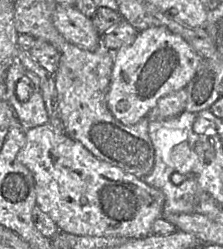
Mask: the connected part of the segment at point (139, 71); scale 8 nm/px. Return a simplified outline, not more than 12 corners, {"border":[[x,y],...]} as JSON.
{"border":[[165,27],[116,50],[107,106],[125,125],[204,61]]}

